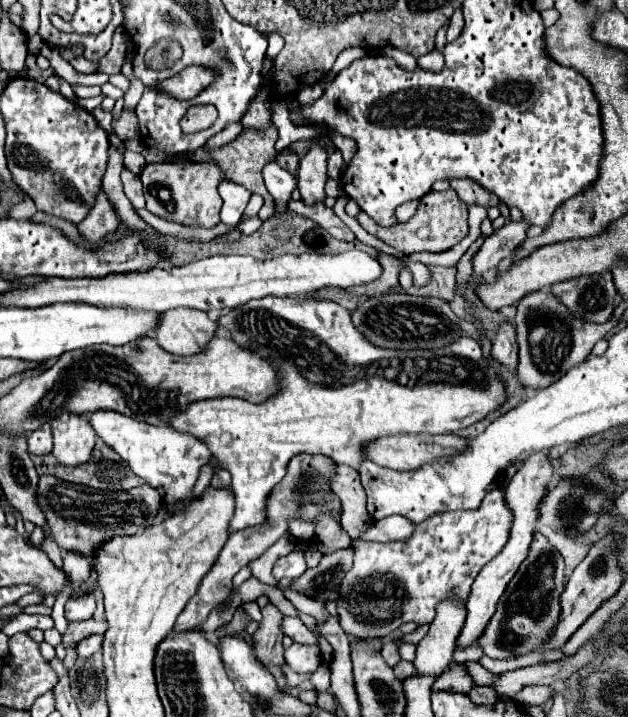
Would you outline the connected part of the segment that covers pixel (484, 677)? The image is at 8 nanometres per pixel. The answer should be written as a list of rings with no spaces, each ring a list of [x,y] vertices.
[[[466,661],[464,664],[467,672],[473,678],[475,685],[490,685],[494,680],[496,680],[497,675],[488,672],[480,665],[480,663],[476,661]]]

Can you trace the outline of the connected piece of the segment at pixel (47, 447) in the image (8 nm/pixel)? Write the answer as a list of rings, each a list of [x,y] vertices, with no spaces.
[[[42,424],[36,432],[32,432],[28,436],[28,452],[42,456],[42,454],[50,454],[52,452],[52,428],[50,424]]]

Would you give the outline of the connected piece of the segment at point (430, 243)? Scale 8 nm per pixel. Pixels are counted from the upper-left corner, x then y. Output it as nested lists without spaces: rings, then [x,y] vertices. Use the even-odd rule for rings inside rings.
[[[451,188],[441,192],[431,190],[421,198],[416,214],[404,224],[396,224],[392,228],[382,228],[372,218],[368,218],[368,214],[364,214],[364,212],[360,212],[356,216],[356,220],[360,222],[360,226],[368,234],[374,234],[382,242],[386,242],[386,244],[390,244],[390,246],[394,246],[406,254],[412,254],[412,252],[446,252],[452,246],[456,246],[468,234],[468,204],[462,202],[458,198],[458,194]],[[448,200],[450,200],[450,210],[446,208]]]

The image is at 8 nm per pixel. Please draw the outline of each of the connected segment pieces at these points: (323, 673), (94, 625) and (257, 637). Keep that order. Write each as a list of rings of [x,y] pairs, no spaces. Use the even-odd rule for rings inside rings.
[[[322,664],[322,666],[310,676],[310,680],[312,680],[312,684],[316,686],[318,692],[322,692],[322,690],[330,690],[330,672],[328,672],[328,666]]]
[[[94,618],[90,620],[82,620],[82,622],[68,622],[68,630],[62,634],[62,642],[64,644],[72,644],[72,642],[80,642],[92,634],[104,634],[108,628],[106,628],[106,620],[98,622]]]
[[[266,604],[262,608],[262,620],[258,624],[258,630],[252,634],[252,648],[256,654],[256,660],[260,660],[276,678],[278,686],[286,688],[286,676],[282,674],[280,666],[284,664],[284,648],[282,648],[282,630],[280,630],[282,614],[274,604]]]

